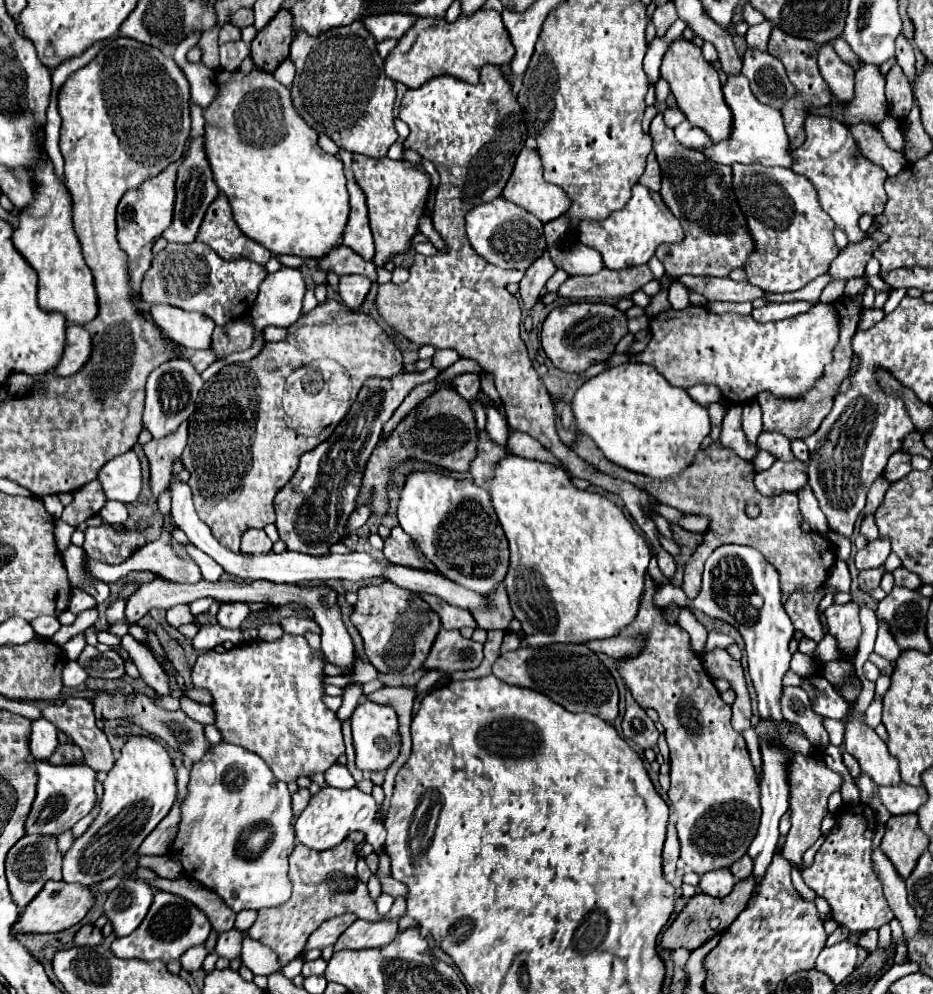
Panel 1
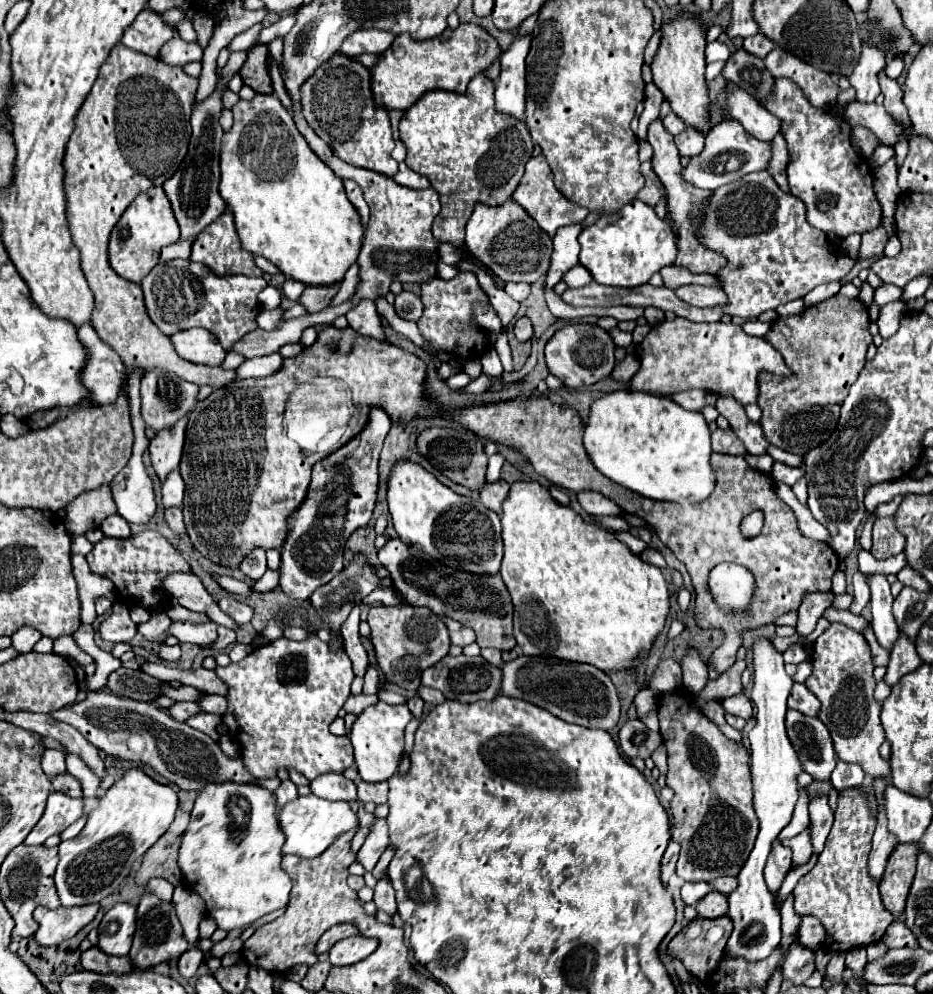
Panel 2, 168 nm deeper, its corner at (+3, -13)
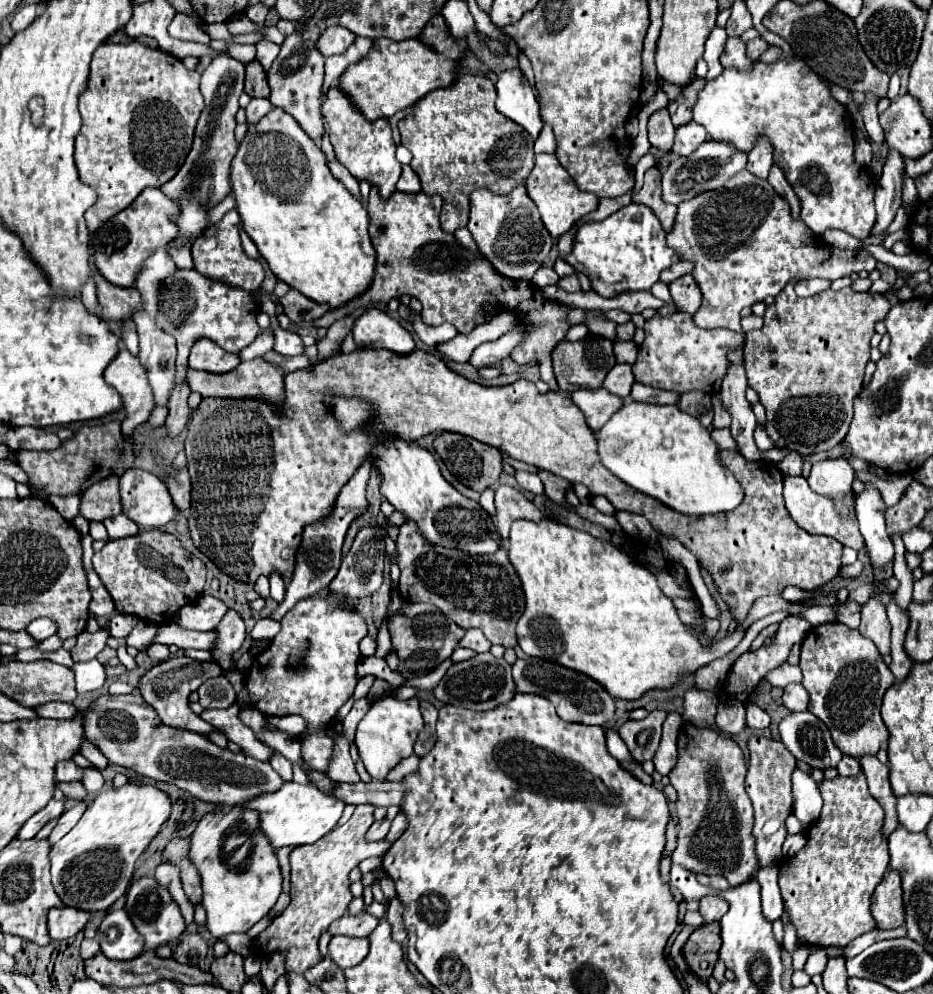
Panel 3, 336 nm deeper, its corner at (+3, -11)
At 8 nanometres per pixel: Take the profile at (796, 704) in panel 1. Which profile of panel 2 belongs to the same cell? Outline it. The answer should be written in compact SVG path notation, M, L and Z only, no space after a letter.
M787 710L787 736L797 748L805 772L815 780L829 780L835 768L835 750L829 730L819 718L809 718L797 714L797 710Z

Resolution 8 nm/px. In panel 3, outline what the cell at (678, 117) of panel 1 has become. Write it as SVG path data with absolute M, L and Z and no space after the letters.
M695 78L693 82L689 82L689 86L683 88L683 92L667 106L671 112L671 120L675 126L683 126L687 122L693 120L693 106L697 102L697 94L701 92L701 88L705 86L703 80Z

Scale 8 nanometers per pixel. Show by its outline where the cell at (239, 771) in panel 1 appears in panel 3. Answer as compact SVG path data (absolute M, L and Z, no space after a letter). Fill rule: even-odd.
M235 806L229 814L223 814L223 812L207 814L191 836L189 858L203 878L203 902L201 904L207 910L207 928L213 938L223 938L233 932L241 932L241 934L247 932L263 916L267 916L267 912L273 908L273 904L277 902L281 894L281 868L277 864L277 856L269 840L261 832L259 822L257 822L257 812L253 810ZM235 860L245 860L245 866L235 868Z

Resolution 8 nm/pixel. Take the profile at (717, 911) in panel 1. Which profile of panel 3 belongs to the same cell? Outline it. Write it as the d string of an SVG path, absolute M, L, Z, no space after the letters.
M711 922L705 926L699 926L687 940L683 948L683 956L691 968L693 974L699 978L709 978L713 974L715 962L719 958L721 948L721 936L719 936L719 924Z

